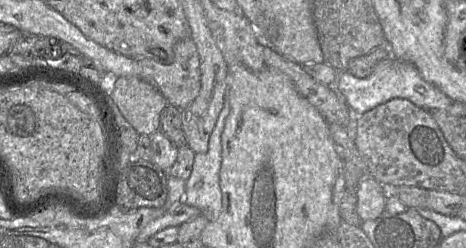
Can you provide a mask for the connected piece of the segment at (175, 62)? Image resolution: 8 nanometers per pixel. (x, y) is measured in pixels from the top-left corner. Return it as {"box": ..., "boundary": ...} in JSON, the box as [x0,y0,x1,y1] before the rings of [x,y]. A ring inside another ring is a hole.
{"box":[133,37,201,109],"boundary":[[[191,37],[178,41],[174,47],[174,58],[165,64],[149,58],[133,58],[138,63],[138,77],[148,81],[167,99],[169,105],[179,109],[187,107],[198,95],[201,88],[200,58]]]}

